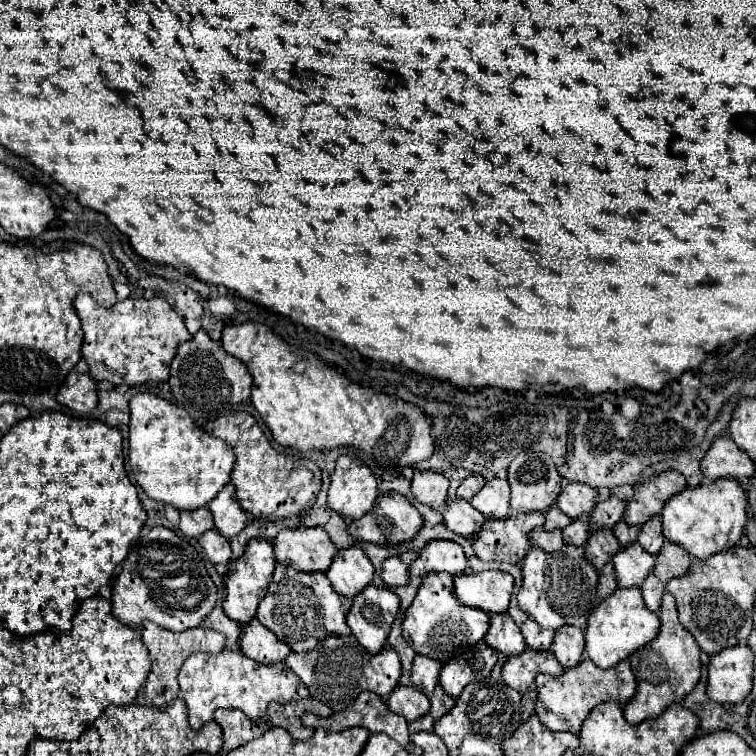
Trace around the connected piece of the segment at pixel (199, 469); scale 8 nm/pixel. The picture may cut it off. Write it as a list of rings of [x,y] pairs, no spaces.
[[[138,393],[130,399],[130,467],[136,483],[154,501],[176,509],[208,505],[230,481],[234,469],[232,447],[198,427],[188,411],[154,393]]]

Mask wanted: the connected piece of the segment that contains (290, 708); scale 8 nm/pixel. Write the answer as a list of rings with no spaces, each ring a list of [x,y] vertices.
[[[300,699],[300,701],[290,701],[290,703],[272,703],[268,705],[268,721],[274,725],[274,727],[284,727],[294,739],[308,739],[314,729],[312,727],[304,727],[300,717],[304,715],[306,711],[306,703],[316,703],[314,699]]]

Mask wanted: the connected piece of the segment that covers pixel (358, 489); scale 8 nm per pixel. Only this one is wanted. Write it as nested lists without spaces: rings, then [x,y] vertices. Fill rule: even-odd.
[[[340,455],[330,477],[328,505],[340,515],[360,519],[372,509],[376,495],[378,489],[372,471],[350,455]]]

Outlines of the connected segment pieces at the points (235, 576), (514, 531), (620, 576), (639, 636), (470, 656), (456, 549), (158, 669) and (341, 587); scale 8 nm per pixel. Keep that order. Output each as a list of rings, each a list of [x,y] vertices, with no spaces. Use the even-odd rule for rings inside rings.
[[[256,537],[256,541],[248,541],[248,549],[244,549],[244,551],[246,553],[244,553],[244,557],[240,557],[240,561],[230,561],[228,563],[228,571],[224,575],[226,601],[222,603],[226,615],[240,625],[248,623],[256,615],[256,607],[266,593],[266,587],[272,579],[274,565],[276,565],[274,549],[272,549],[270,541],[260,541],[260,537]]]
[[[518,513],[506,521],[486,519],[484,529],[472,539],[474,555],[482,561],[504,561],[516,565],[530,549],[528,533],[542,527],[542,513]]]
[[[634,541],[616,553],[612,563],[620,587],[640,587],[646,575],[652,571],[656,557],[652,553],[644,553],[644,549]]]
[[[618,587],[616,593],[612,593],[612,597],[606,597],[602,603],[598,603],[588,617],[588,625],[584,633],[586,653],[600,669],[608,669],[618,661],[626,659],[642,645],[646,645],[648,641],[652,641],[658,633],[658,627],[660,627],[660,619],[644,605],[640,589]]]
[[[480,641],[480,645],[472,645],[468,651],[458,653],[452,661],[446,661],[438,681],[442,689],[456,699],[468,683],[488,677],[496,665],[496,659],[498,653]]]
[[[432,539],[428,541],[416,561],[410,565],[410,575],[426,575],[432,571],[446,571],[450,575],[466,573],[468,561],[462,547],[454,541],[446,539]]]
[[[144,621],[142,623],[142,641],[144,645],[148,647],[150,651],[150,659],[152,659],[152,669],[150,669],[150,675],[148,679],[144,681],[142,689],[138,691],[138,697],[136,697],[136,703],[140,705],[154,705],[154,707],[162,707],[162,705],[168,705],[170,701],[174,701],[178,697],[178,671],[182,667],[182,663],[186,661],[188,655],[192,653],[220,653],[224,649],[224,635],[212,631],[212,629],[204,629],[204,627],[194,627],[194,629],[186,629],[186,631],[180,631],[180,633],[174,633],[174,631],[168,631],[152,621]]]
[[[352,545],[348,549],[340,549],[334,557],[326,577],[330,579],[332,587],[344,595],[354,597],[360,593],[366,585],[372,583],[374,577],[374,565],[366,557],[360,545]]]

